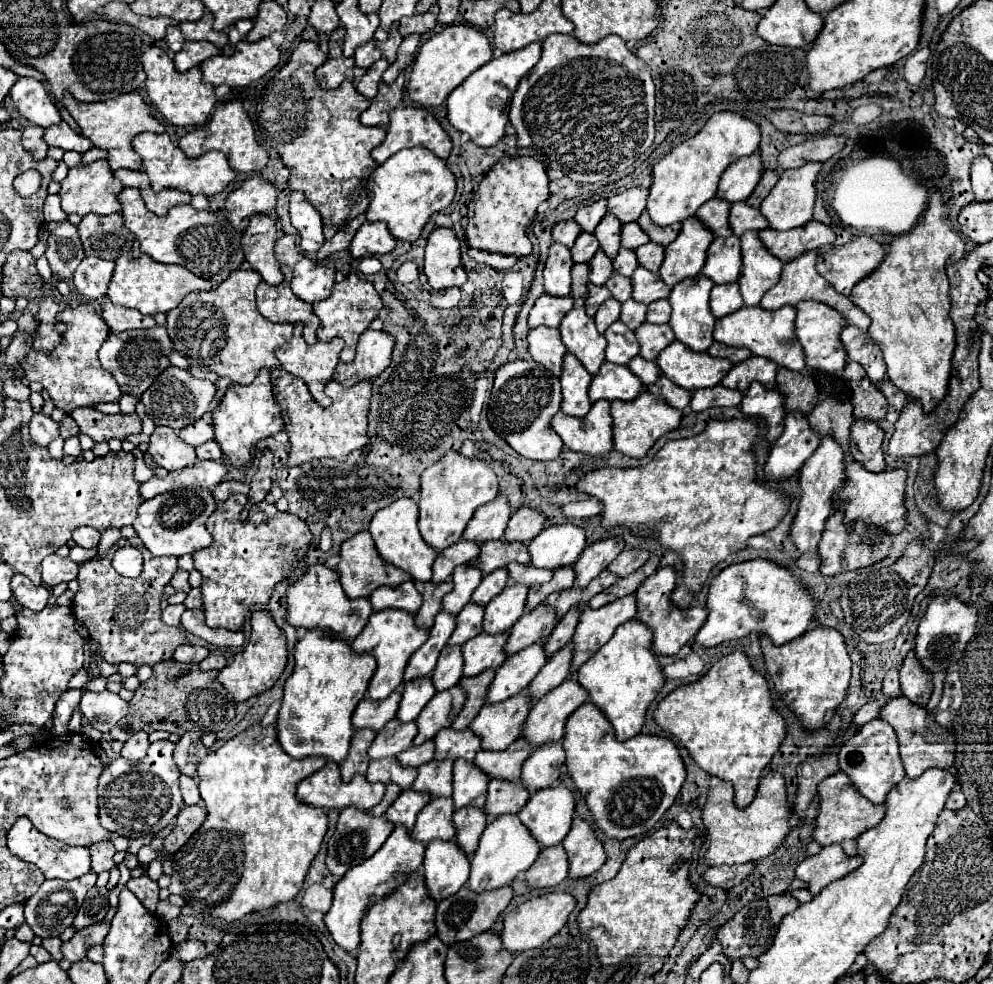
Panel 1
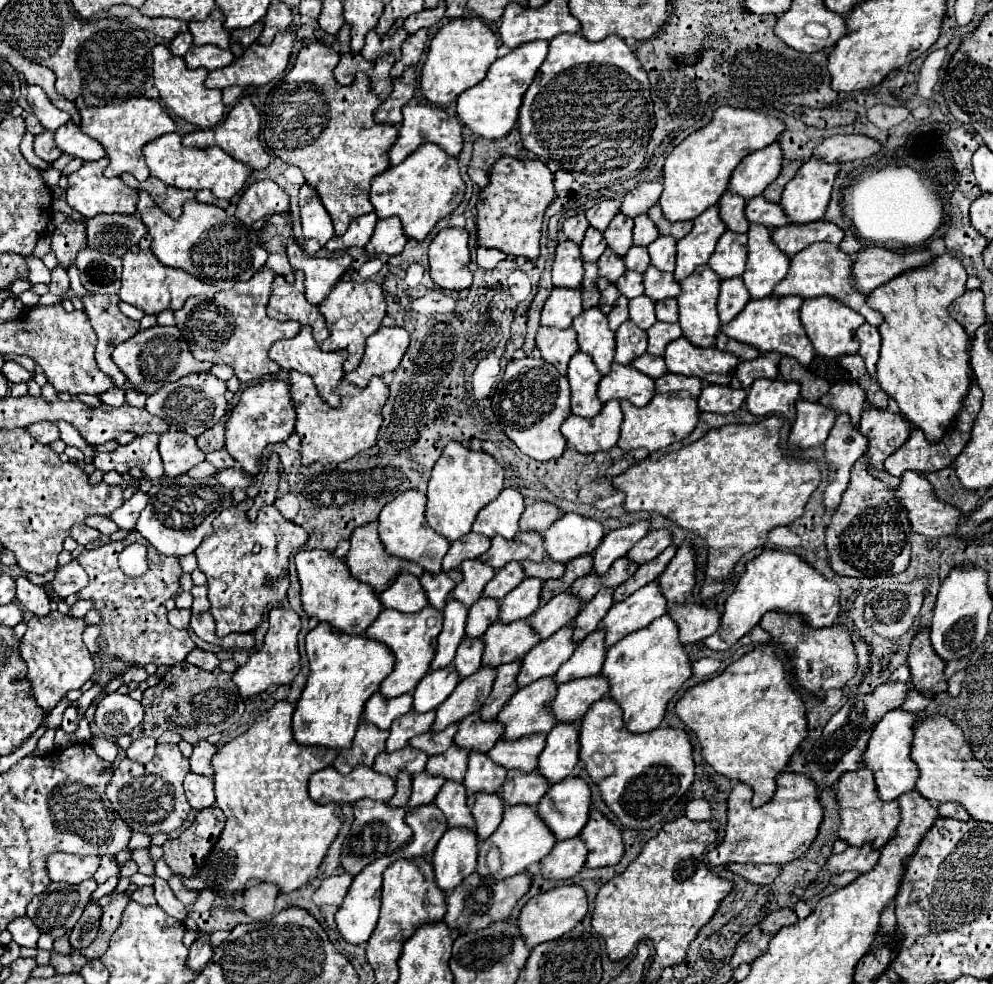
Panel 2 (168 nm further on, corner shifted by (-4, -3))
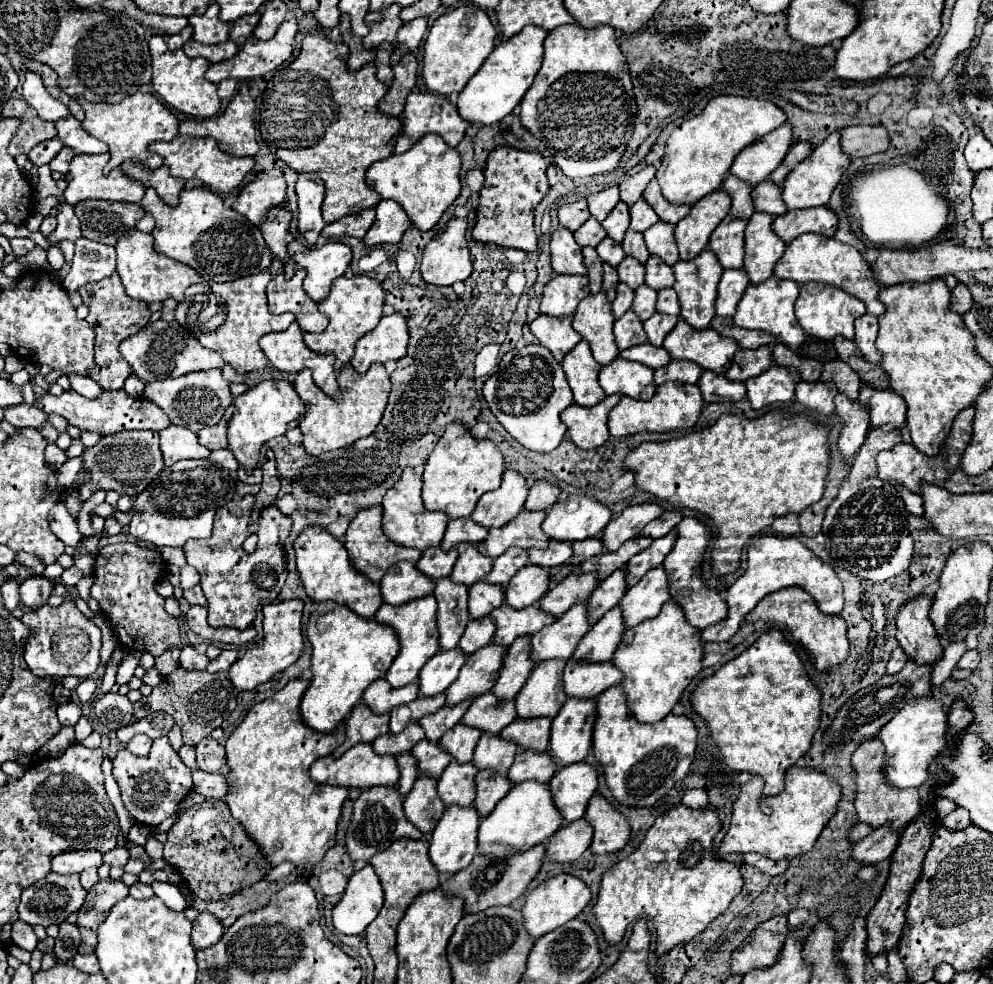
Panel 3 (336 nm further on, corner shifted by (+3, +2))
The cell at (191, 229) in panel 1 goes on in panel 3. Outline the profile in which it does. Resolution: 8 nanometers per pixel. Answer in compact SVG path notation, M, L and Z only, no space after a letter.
M207 187L181 191L179 207L163 203L155 189L147 189L141 207L155 219L155 249L175 261L181 261L201 273L205 281L225 283L239 277L255 275L269 269L273 255L265 245L261 229L249 223L243 215L223 205L223 199Z

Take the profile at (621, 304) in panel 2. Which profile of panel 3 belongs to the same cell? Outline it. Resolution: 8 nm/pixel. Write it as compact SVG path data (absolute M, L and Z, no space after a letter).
M625 283L617 285L617 297L613 301L613 315L615 315L615 319L619 319L623 313L627 313L631 309L633 293L635 291L629 289L629 285L625 285Z

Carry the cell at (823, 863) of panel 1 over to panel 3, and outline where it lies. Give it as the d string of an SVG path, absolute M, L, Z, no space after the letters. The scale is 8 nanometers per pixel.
M875 829L869 837L861 839L853 847L853 857L863 863L879 863L891 857L891 853L897 849L899 843L899 833L893 833L893 829Z

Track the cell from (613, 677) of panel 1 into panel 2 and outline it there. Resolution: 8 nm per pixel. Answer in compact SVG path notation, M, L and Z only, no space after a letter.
M660 616L650 626L624 636L608 652L600 676L608 680L608 694L622 708L624 724L630 732L642 734L660 726L668 700L690 678L690 660L678 640L678 626L670 616Z

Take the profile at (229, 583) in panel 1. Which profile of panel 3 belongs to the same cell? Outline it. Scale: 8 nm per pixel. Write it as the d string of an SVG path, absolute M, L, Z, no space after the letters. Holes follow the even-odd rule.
M247 497L229 501L217 511L213 535L209 539L189 539L183 545L187 563L201 575L201 587L209 601L207 611L211 627L249 627L255 619L257 605L261 601L275 601L281 587L285 585L287 571L283 559L283 543L291 531L291 517L283 515L275 505L265 507L257 523L249 523L249 517ZM253 533L259 537L257 549L255 553L247 555L241 545L245 537Z

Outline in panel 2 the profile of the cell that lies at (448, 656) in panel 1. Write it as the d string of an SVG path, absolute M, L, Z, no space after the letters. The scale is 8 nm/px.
M464 638L460 642L454 656L454 668L460 674L460 678L466 678L480 668L482 650L484 650L482 638Z

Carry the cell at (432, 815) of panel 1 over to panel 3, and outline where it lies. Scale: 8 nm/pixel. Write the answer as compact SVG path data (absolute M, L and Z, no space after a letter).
M451 761L451 765L441 773L439 777L439 797L443 799L445 805L451 803L459 803L463 807L469 807L473 803L475 797L475 775L477 775L477 767L471 763L457 763Z

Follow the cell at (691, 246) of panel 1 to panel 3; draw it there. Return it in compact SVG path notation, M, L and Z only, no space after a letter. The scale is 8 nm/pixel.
M717 189L711 195L705 195L701 201L697 201L691 207L689 215L675 225L679 257L685 261L697 257L707 247L711 233L727 217L729 209L731 201L725 189Z

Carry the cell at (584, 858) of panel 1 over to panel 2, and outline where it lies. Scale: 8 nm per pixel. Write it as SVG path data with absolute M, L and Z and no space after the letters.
M590 810L588 824L582 828L580 838L588 848L584 868L604 868L618 864L624 854L620 830L612 822L608 822L598 810Z

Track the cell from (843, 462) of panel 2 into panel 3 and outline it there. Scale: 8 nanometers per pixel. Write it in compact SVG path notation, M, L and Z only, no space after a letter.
M843 393L835 397L835 413L845 423L837 445L845 459L853 459L853 455L863 445L865 435L869 433L869 415L865 413L865 405L859 401L849 401L849 397Z

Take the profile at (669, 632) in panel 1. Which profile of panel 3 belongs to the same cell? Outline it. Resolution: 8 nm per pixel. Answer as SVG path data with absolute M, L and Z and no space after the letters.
M685 517L679 525L677 525L677 531L679 531L679 537L677 537L677 543L673 547L673 551L665 557L663 565L665 565L665 571L669 573L669 585L671 585L671 599L675 603L679 603L687 615L687 621L697 627L697 629L707 629L709 625L713 623L719 623L727 617L727 605L725 601L721 599L721 595L713 589L709 589L703 581L701 581L701 561L703 561L703 555L707 551L707 545L709 545L709 539L711 539L711 531L707 529L705 523L701 523L699 519L695 517Z

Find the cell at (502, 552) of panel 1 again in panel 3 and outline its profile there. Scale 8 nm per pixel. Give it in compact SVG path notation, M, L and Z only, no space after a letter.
M523 509L513 521L509 521L509 525L489 529L489 535L477 545L477 549L483 555L489 555L491 559L499 557L509 547L545 549L549 545L549 537L545 537L541 529L545 517L547 517L545 511L525 511Z

